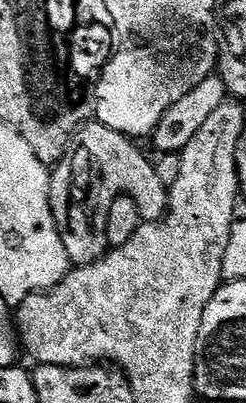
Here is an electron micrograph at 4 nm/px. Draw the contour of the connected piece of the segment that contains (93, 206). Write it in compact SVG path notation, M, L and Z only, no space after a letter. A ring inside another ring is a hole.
M92 121L84 122L76 130L71 139L66 159L54 166L51 176L51 212L59 230L61 241L65 245L65 253L69 253L75 267L84 267L103 258L109 250L105 225L109 221L109 209L119 195L130 195L131 200L142 211L144 220L149 223L158 223L167 214L168 184L159 176L159 168L154 162L143 156L134 138L117 133L117 129L109 129L104 123Z

